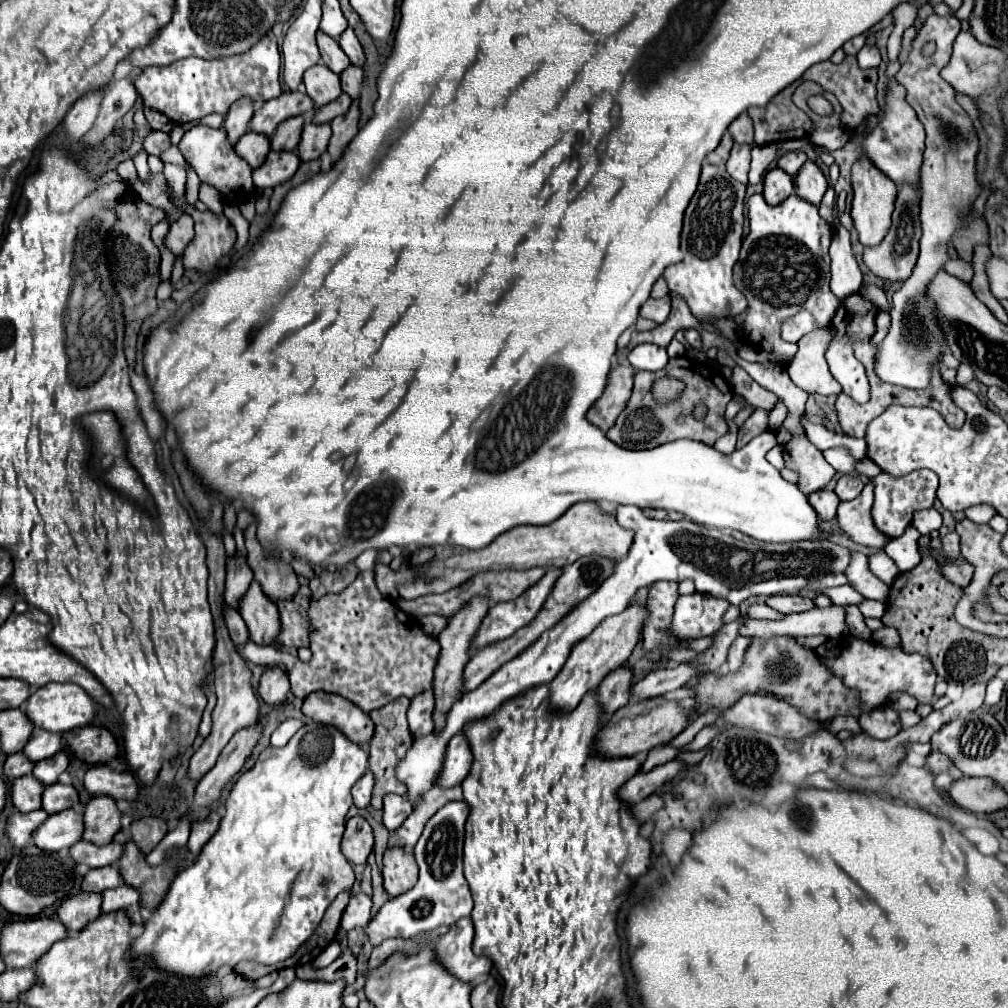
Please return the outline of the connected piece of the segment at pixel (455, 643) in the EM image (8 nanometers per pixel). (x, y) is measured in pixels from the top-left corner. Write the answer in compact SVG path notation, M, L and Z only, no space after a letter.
M473 597L467 605L463 605L457 613L453 613L449 617L447 627L439 633L437 641L441 645L441 653L439 653L439 661L435 667L435 679L433 679L433 693L435 693L435 711L433 711L433 723L435 723L435 731L441 731L445 727L445 711L449 711L453 707L455 701L461 699L463 695L463 667L469 661L469 639L475 635L477 627L481 625L481 619L487 615L489 609L489 599L485 597Z

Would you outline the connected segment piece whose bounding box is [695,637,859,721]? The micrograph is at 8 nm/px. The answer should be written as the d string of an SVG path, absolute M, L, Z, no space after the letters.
M777 637L771 641L763 639L753 639L753 645L749 647L745 655L745 663L739 673L735 675L725 675L725 677L715 677L713 673L705 673L699 683L695 685L697 693L697 711L695 715L701 713L701 705L705 707L717 707L717 709L727 709L735 703L737 697L745 693L771 693L779 699L785 699L799 707L803 715L809 715L819 721L829 721L837 715L859 715L857 707L857 693L845 689L841 679L831 675L825 665L819 663L817 655L811 649L799 647L793 637Z

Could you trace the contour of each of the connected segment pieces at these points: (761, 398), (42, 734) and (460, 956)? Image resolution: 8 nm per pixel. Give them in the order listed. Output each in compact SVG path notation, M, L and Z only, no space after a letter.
M739 365L733 367L731 387L733 387L733 393L741 395L741 397L743 397L745 401L749 401L753 407L773 409L773 399L777 399L771 391L763 389L759 383L755 383Z
M35 727L31 741L25 745L23 753L29 755L29 759L33 761L41 761L57 755L63 749L65 749L65 739L61 737L61 733L51 733L41 727Z
M463 917L455 925L451 925L449 931L433 945L441 963L453 975L457 975L457 979L469 983L477 981L479 975L489 973L489 969L493 967L493 961L489 957L479 957L473 953L473 935L475 929L471 917Z

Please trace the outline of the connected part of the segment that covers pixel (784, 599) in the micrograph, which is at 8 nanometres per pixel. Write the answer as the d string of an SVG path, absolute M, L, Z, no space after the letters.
M775 595L767 599L767 605L777 609L779 613L799 613L805 609L813 609L813 601L801 595Z

